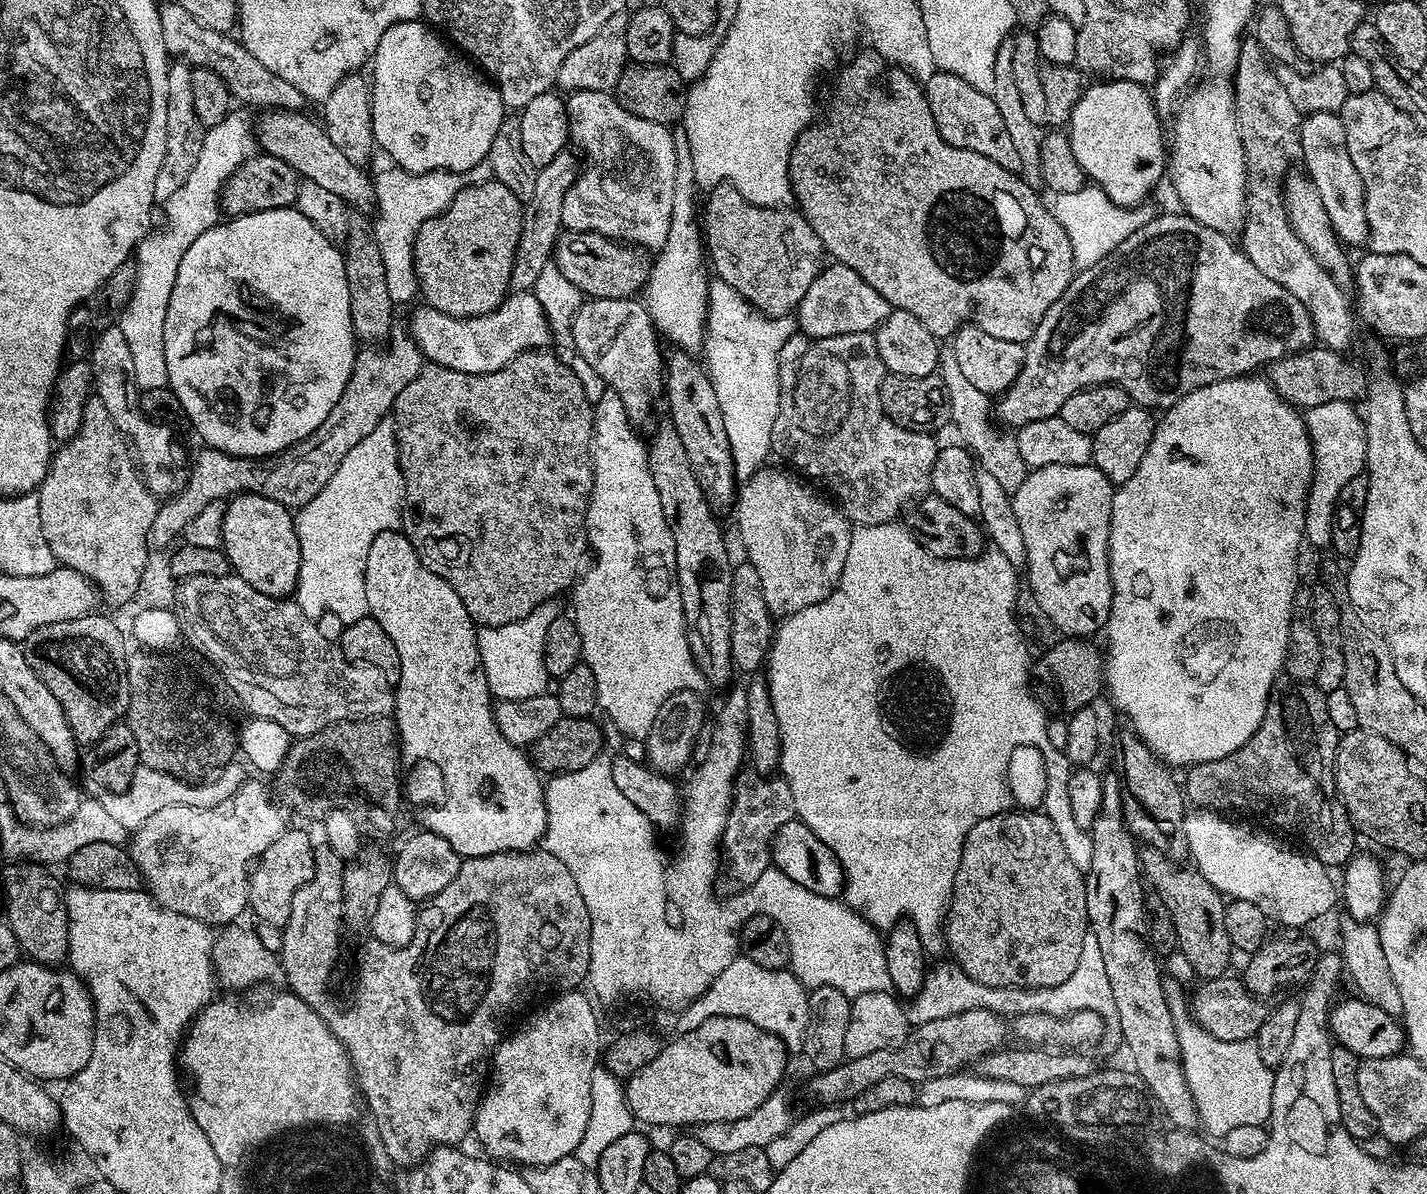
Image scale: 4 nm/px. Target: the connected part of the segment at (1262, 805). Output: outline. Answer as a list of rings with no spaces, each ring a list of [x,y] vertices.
[[[1284,674],[1270,690],[1266,714],[1255,734],[1226,758],[1193,764],[1187,769],[1185,776],[1188,777],[1183,777],[1182,787],[1197,809],[1228,814],[1233,808],[1248,816],[1265,816],[1273,829],[1281,828],[1276,830],[1297,836],[1299,843],[1321,860],[1325,868],[1336,870],[1352,859],[1358,841],[1358,833],[1348,820],[1348,811],[1336,794],[1336,749],[1340,747],[1340,738],[1341,733],[1337,732],[1334,722],[1330,722],[1325,693],[1315,683],[1294,682],[1291,676]]]

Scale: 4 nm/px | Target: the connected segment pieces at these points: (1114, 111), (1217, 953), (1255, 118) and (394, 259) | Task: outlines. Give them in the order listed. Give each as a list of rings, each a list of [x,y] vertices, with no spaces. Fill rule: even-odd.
[[[1129,80],[1092,83],[1085,87],[1072,115],[1066,121],[1066,135],[1072,153],[1078,158],[1085,177],[1095,187],[1101,188],[1116,204],[1123,204],[1126,208],[1143,205],[1147,201],[1144,199],[1155,190],[1156,183],[1166,176],[1166,128],[1165,125],[1164,128],[1160,125],[1162,116],[1156,110],[1153,93],[1145,85]]]
[[[1145,847],[1140,853],[1140,863],[1147,883],[1158,890],[1170,918],[1174,918],[1174,930],[1178,937],[1178,951],[1190,962],[1193,973],[1201,981],[1217,980],[1229,971],[1228,963],[1234,957],[1234,949],[1226,934],[1224,917],[1225,897],[1203,874],[1192,866],[1181,866],[1157,848]]]
[[[1245,39],[1240,46],[1240,57],[1234,77],[1238,130],[1242,134],[1242,146],[1248,167],[1248,215],[1244,218],[1242,247],[1250,258],[1250,262],[1254,262],[1254,266],[1258,266],[1258,270],[1262,270],[1270,278],[1274,278],[1274,282],[1278,282],[1278,286],[1286,286],[1286,290],[1290,290],[1290,294],[1294,294],[1294,298],[1298,298],[1298,302],[1302,302],[1302,306],[1306,306],[1312,319],[1312,331],[1315,339],[1325,348],[1347,353],[1348,347],[1352,344],[1353,305],[1350,303],[1349,297],[1348,300],[1344,297],[1345,289],[1342,285],[1334,282],[1332,275],[1320,265],[1318,258],[1314,258],[1314,254],[1304,245],[1302,238],[1298,238],[1284,205],[1282,178],[1289,175],[1291,168],[1288,167],[1291,166],[1292,159],[1297,159],[1300,156],[1302,113],[1296,109],[1294,102],[1290,102],[1290,94],[1286,94],[1286,86],[1282,86],[1282,82],[1278,82],[1275,71],[1271,67],[1268,69],[1268,64],[1270,65],[1269,57],[1264,55],[1264,51],[1261,50],[1255,39]]]
[[[487,162],[474,166],[465,172],[405,172],[403,168],[388,166],[384,172],[384,188],[382,184],[382,212],[384,208],[384,216],[377,215],[374,220],[374,235],[378,242],[378,250],[382,254],[382,267],[386,270],[386,290],[389,290],[390,300],[393,305],[400,306],[416,298],[420,291],[420,283],[416,277],[414,270],[414,242],[418,230],[422,226],[422,222],[426,222],[430,218],[434,218],[436,213],[444,212],[446,206],[450,206],[450,202],[454,202],[454,198],[462,190],[466,190],[475,184],[481,184],[482,181],[492,176],[492,168]]]

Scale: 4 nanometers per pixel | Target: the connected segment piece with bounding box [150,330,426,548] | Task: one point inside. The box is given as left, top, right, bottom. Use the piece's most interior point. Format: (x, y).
(293, 476)

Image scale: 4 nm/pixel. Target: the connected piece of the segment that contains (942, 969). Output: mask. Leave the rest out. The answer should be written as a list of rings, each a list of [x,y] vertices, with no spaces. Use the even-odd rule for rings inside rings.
[[[1091,930],[1086,934],[1082,942],[1082,954],[1078,958],[1078,967],[1074,974],[1066,978],[1066,982],[1058,982],[1058,986],[1049,988],[995,988],[986,986],[982,982],[974,982],[963,972],[959,966],[952,966],[948,969],[946,965],[940,964],[936,969],[929,971],[924,978],[924,984],[914,997],[916,1005],[907,1009],[909,1021],[913,1025],[934,1022],[934,1018],[950,1018],[950,1014],[962,1014],[966,1010],[988,1010],[998,1014],[1001,1018],[1015,1018],[1026,1014],[1048,1014],[1050,1016],[1069,1016],[1075,1012],[1090,1011],[1096,1012],[1100,1017],[1108,1018],[1116,1011],[1114,1002],[1114,990],[1110,990],[1110,978],[1106,974],[1106,961],[1102,958],[1102,949],[1098,946],[1098,938],[1094,938]]]

